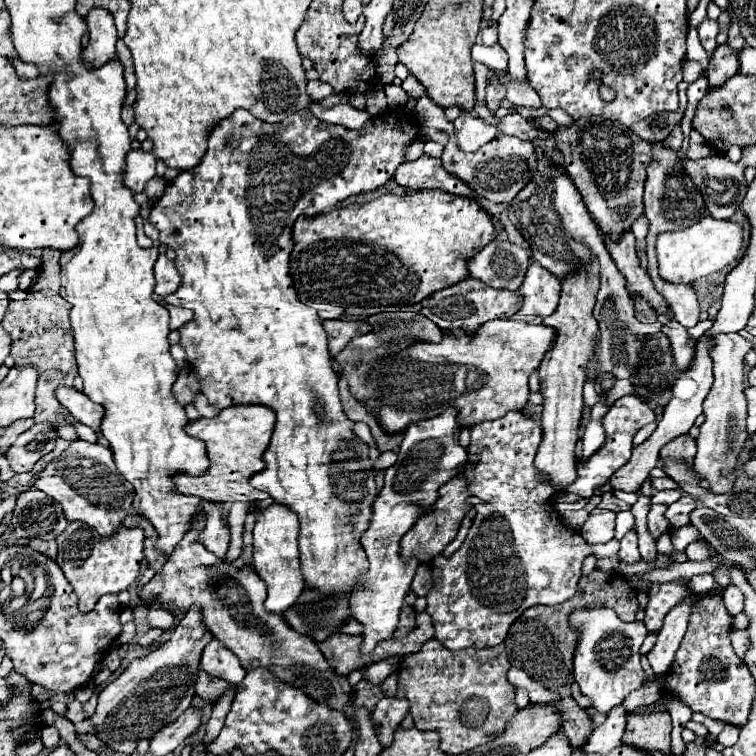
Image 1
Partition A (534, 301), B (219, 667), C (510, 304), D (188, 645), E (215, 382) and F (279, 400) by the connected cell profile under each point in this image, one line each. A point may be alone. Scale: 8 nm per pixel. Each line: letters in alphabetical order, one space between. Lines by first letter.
A
B
C
D
E F

